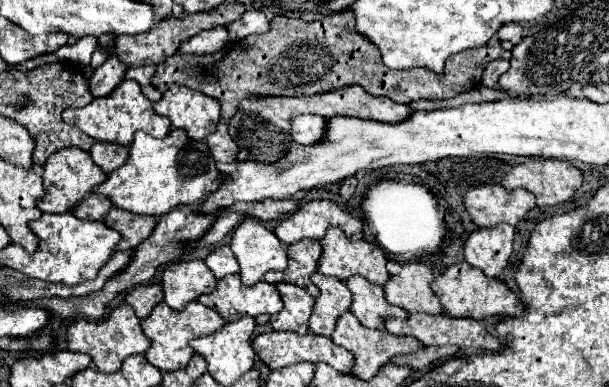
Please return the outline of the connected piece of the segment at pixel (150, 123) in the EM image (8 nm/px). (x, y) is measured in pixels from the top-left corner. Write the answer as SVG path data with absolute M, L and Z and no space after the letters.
M135 80L121 82L109 96L93 98L93 102L87 104L85 108L65 108L61 118L63 118L63 122L81 128L93 140L113 142L113 144L121 144L121 146L129 146L133 140L133 134L137 130L143 130L143 132L151 134L153 138L165 138L167 132L171 130L169 120L155 114L153 104L145 98L145 94L141 92L141 88Z

